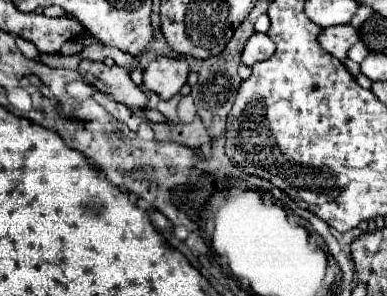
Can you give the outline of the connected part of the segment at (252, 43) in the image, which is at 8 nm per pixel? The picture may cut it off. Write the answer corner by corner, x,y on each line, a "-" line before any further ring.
253,33
253,35
249,37
245,49
243,49
241,61
251,67
251,65
255,65
255,63
259,63
259,61
269,59
273,53
275,53
275,45
269,41
269,37
263,35
263,33

